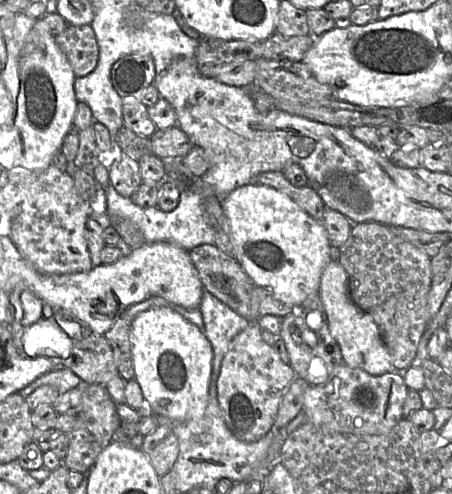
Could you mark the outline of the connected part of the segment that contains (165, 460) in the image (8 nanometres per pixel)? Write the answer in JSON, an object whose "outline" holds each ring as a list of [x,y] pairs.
{"outline":[[[167,423],[143,438],[142,451],[149,457],[157,474],[162,477],[173,469],[179,454],[178,437]]]}

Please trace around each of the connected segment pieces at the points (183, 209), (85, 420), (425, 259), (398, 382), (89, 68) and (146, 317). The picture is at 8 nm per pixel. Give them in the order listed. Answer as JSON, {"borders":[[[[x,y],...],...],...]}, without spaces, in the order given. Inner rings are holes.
{"borders":[[[[111,185],[102,188],[107,199],[107,212],[110,215],[122,215],[130,219],[142,231],[146,242],[165,241],[188,251],[202,244],[214,243],[213,229],[204,218],[201,194],[183,190],[177,207],[170,212],[164,212],[157,207],[138,206],[130,197],[120,195]]],[[[79,383],[78,388],[82,391],[81,410],[76,414],[77,429],[68,434],[69,449],[62,460],[69,471],[87,472],[99,453],[113,440],[115,431],[121,424],[117,412],[117,403],[112,399],[104,385],[93,383]]],[[[376,222],[353,225],[346,242],[334,251],[335,259],[347,273],[351,300],[372,316],[389,351],[392,366],[396,369],[407,369],[415,359],[418,343],[429,322],[426,303],[431,284],[431,258],[408,242],[397,238],[387,226]]],[[[342,361],[327,383],[319,386],[309,384],[303,400],[303,411],[308,422],[321,430],[353,435],[380,435],[389,432],[401,419],[402,406],[407,396],[407,387],[403,378],[395,373],[379,376],[368,374],[362,369],[351,368]]],[[[90,24],[68,25],[55,42],[67,58],[76,77],[91,73],[98,63],[99,48]]],[[[155,307],[138,314],[131,322],[130,342],[134,379],[152,411],[163,419],[200,419],[209,404],[213,348],[196,325],[169,307]]]]}

